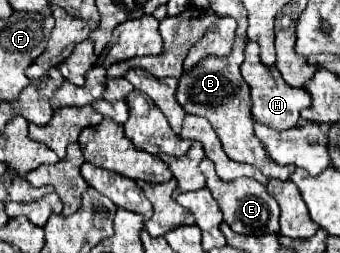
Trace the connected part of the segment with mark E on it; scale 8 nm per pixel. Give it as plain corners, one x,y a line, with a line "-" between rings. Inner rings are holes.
203,159
199,169
205,173
207,187
213,193
213,199
219,203
219,207
225,215
225,223
233,231
237,231
241,235
267,235
267,233
277,233
279,231
279,205
267,193
265,185
261,185
255,179
249,179
249,177
239,177
235,181
225,183
217,177
211,159

